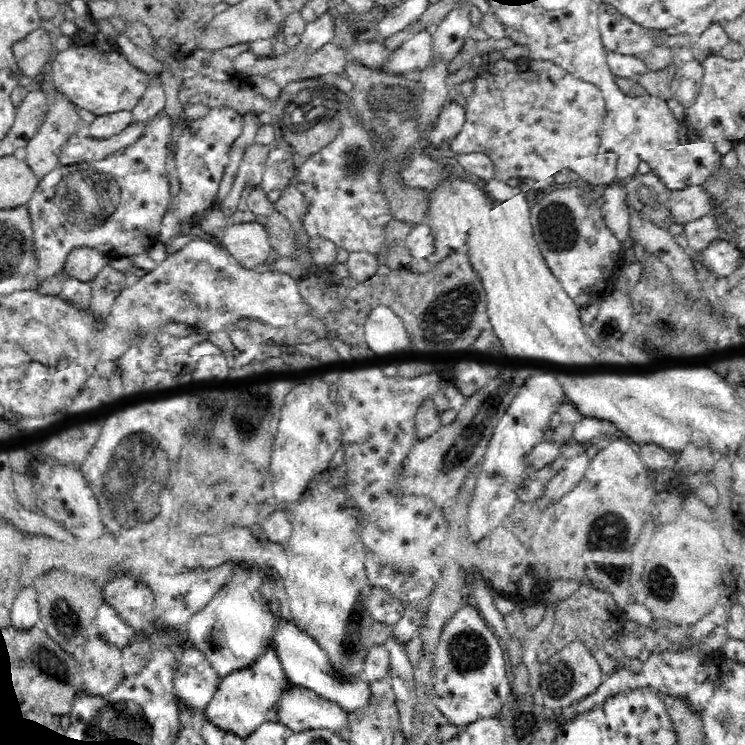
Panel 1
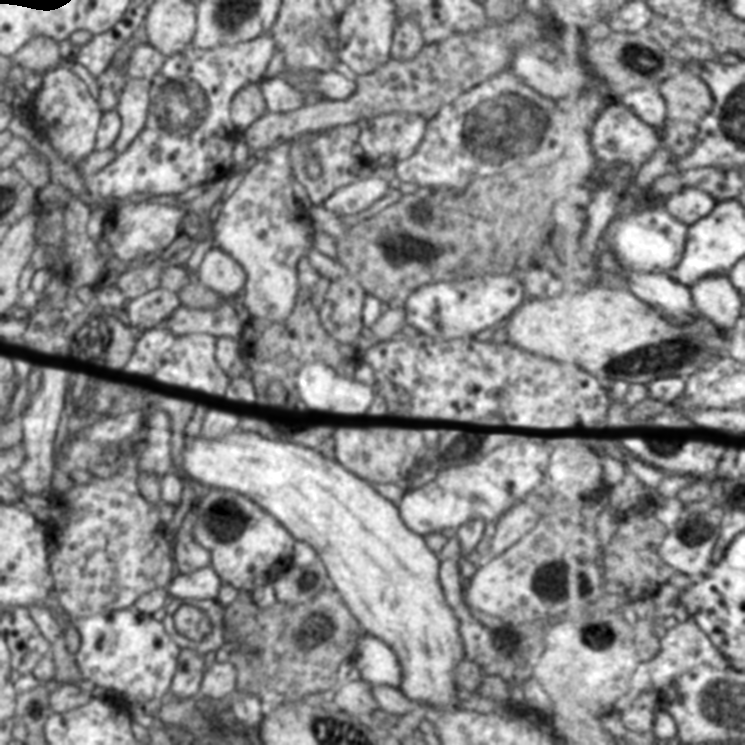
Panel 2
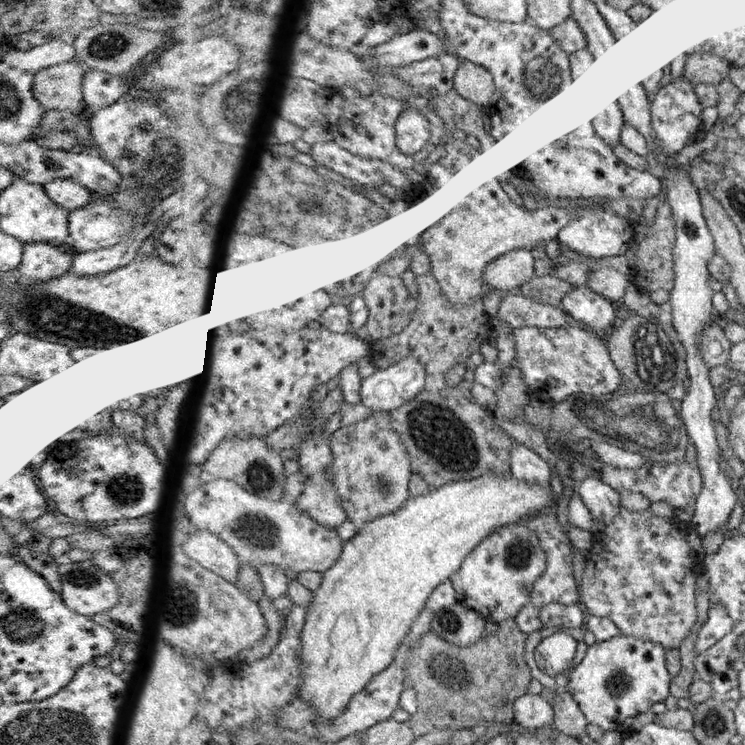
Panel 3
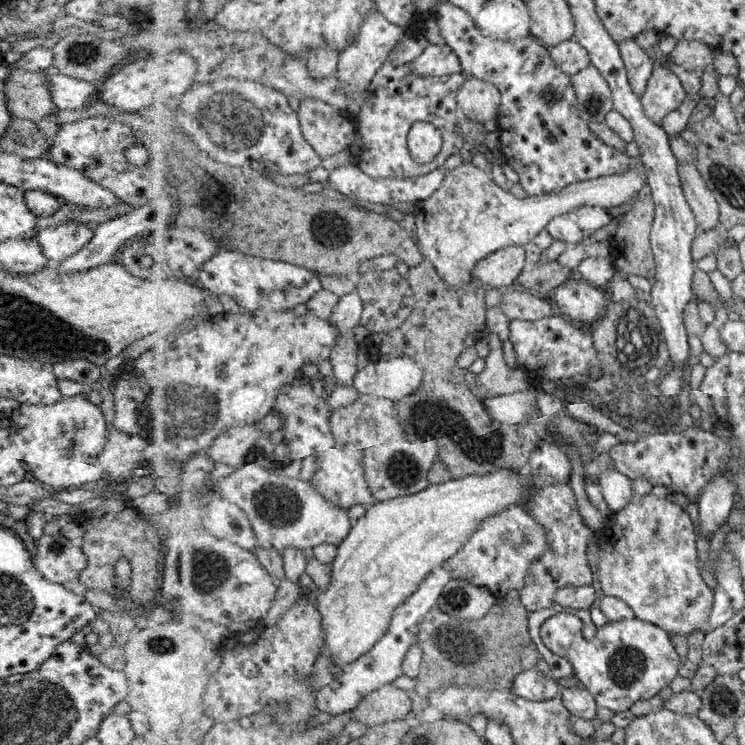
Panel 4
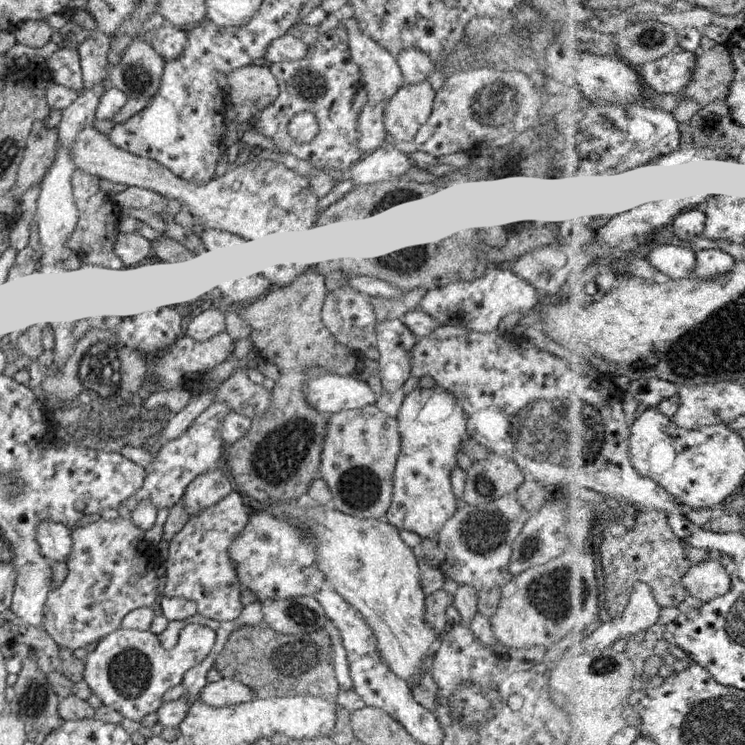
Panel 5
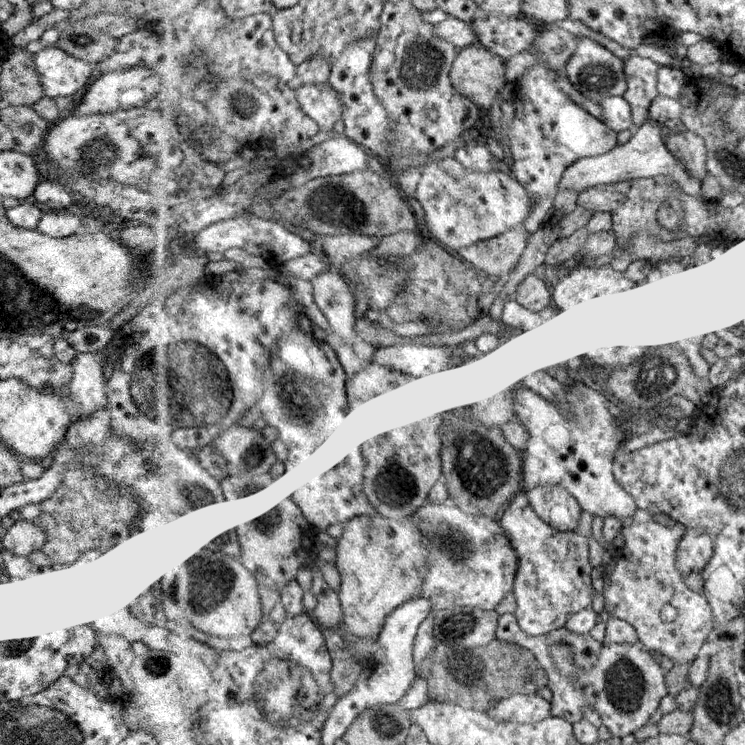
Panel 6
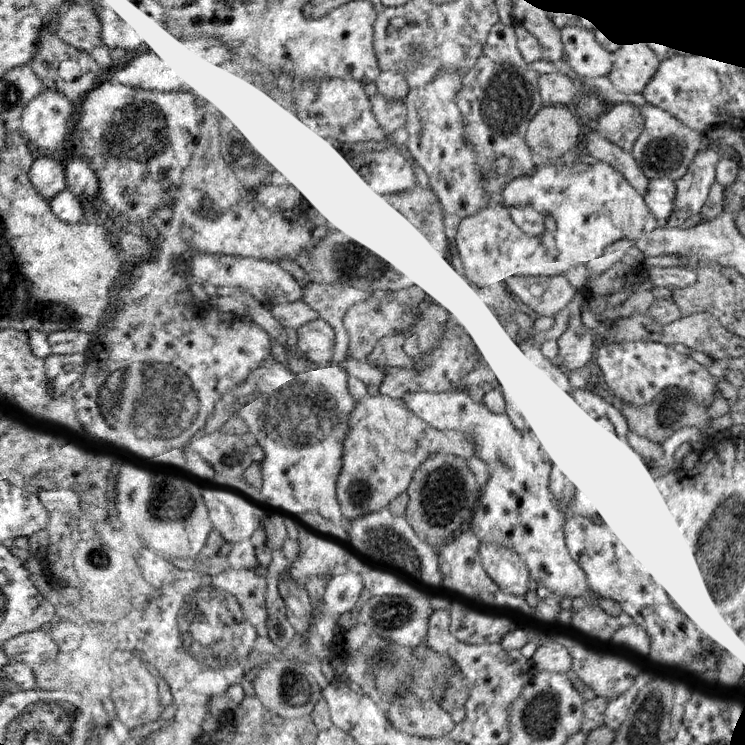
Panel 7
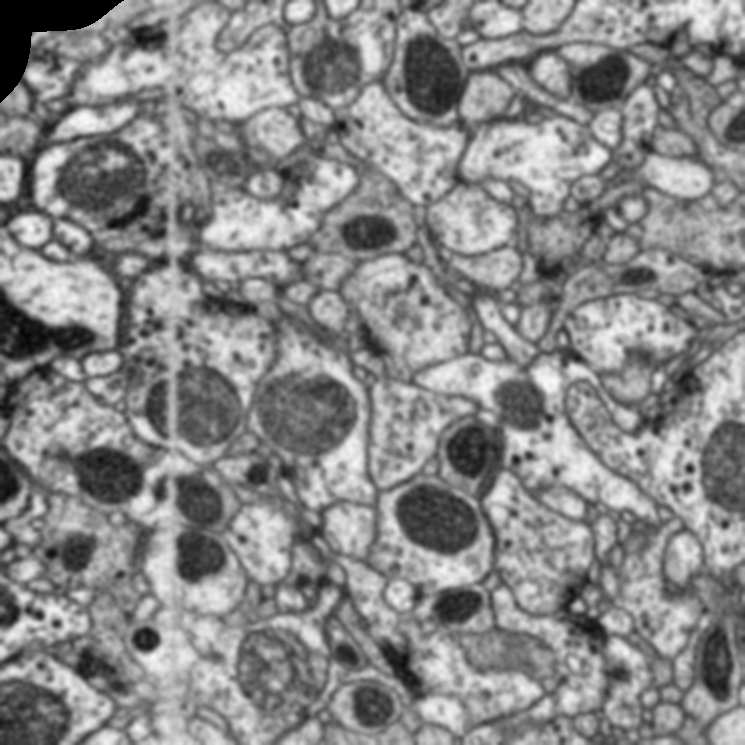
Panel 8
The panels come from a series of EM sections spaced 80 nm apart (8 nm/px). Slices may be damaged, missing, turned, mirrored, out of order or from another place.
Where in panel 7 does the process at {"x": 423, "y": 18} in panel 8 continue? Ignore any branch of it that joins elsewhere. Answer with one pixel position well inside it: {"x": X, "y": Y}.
{"x": 499, "y": 101}

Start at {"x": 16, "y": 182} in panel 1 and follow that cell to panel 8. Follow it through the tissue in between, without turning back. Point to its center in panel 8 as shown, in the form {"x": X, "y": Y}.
{"x": 549, "y": 7}

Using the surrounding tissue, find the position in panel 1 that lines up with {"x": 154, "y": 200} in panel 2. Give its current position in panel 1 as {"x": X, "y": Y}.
{"x": 176, "y": 175}

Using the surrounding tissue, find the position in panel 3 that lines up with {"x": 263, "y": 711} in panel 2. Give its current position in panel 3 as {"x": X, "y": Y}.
{"x": 492, "y": 743}

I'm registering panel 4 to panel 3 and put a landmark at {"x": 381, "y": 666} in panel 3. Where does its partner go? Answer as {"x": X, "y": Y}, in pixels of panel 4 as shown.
{"x": 386, "y": 635}

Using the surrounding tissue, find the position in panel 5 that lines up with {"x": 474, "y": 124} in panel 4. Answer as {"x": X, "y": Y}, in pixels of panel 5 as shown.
{"x": 255, "y": 111}

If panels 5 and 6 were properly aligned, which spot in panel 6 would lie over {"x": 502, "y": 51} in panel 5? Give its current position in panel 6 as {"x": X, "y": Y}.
{"x": 234, "y": 52}

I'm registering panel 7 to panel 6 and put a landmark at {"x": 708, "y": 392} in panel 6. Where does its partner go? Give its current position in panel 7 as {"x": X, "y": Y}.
{"x": 723, "y": 433}

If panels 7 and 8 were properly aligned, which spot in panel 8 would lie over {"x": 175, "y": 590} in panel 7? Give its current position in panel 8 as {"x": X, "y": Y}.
{"x": 229, "y": 647}

